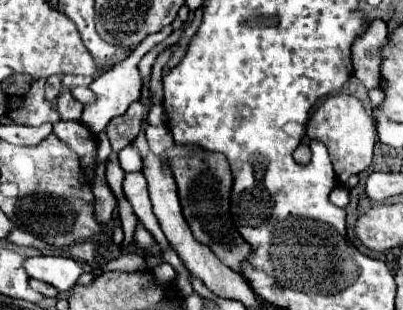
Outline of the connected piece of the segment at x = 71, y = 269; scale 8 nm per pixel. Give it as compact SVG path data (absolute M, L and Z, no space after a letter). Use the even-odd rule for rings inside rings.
M30 256L24 260L24 270L30 278L48 282L58 290L70 290L84 272L76 260L66 256Z

